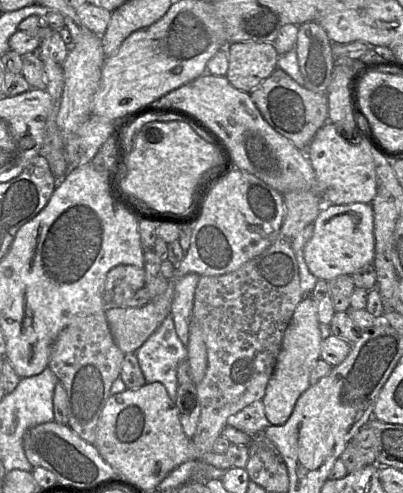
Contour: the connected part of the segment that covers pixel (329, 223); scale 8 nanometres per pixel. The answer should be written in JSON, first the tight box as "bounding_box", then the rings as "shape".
{"bounding_box":[304,204,375,281],"shape":[[[325,204],[313,224],[313,235],[304,246],[304,258],[318,279],[330,281],[340,275],[352,275],[373,263],[375,238],[371,204]]]}

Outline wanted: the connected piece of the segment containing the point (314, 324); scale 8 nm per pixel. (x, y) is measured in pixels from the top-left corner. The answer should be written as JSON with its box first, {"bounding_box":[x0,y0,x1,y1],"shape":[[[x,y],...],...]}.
{"bounding_box":[262,296,322,426],"shape":[[[305,296],[297,305],[284,333],[281,350],[262,399],[264,411],[274,426],[283,425],[290,417],[297,399],[310,386],[310,375],[320,359],[322,337],[319,328],[317,307],[311,296]]]}

